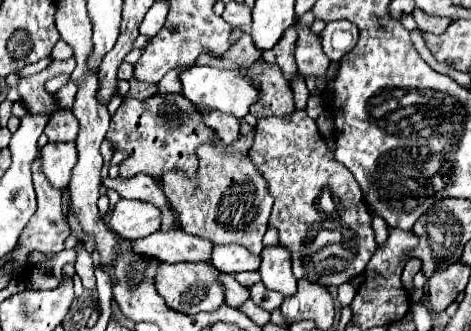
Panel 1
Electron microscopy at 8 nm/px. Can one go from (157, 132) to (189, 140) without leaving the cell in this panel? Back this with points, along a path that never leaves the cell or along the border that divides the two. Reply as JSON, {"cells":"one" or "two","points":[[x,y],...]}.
{"cells":"one","points":[[173,132]]}

